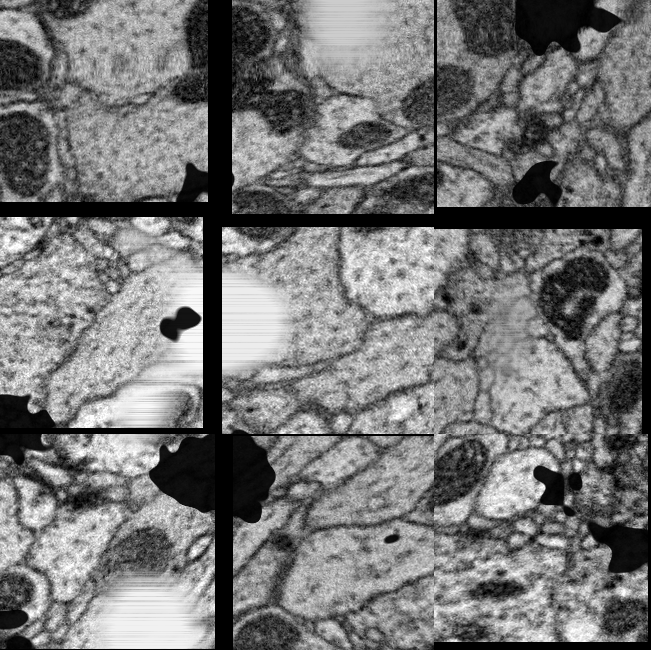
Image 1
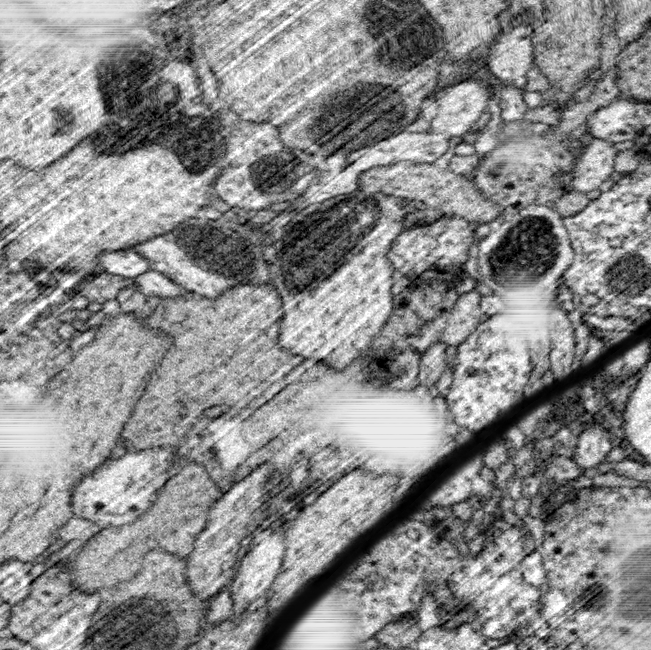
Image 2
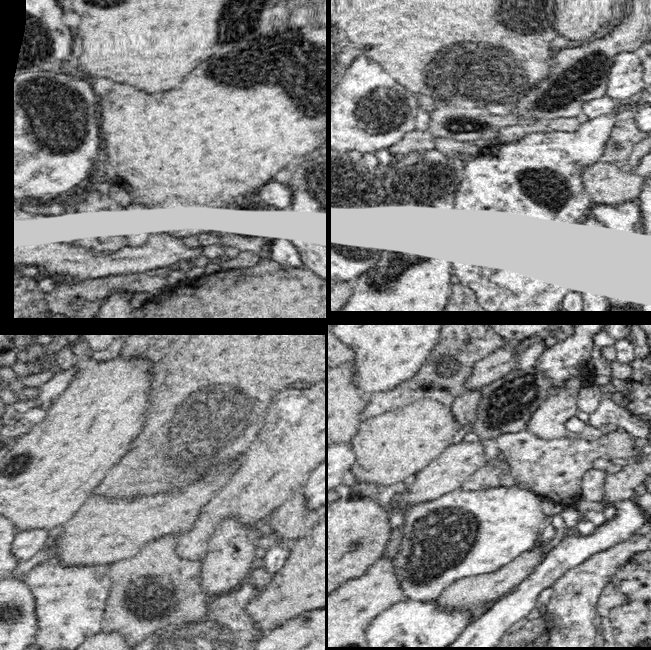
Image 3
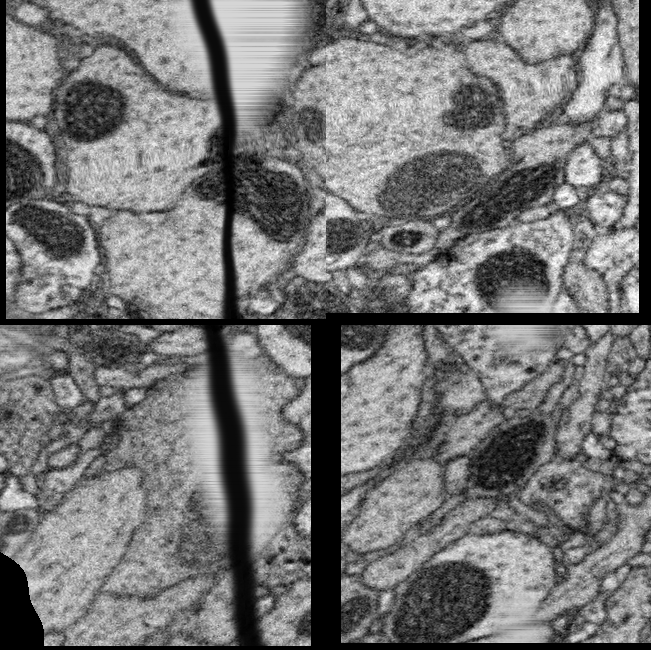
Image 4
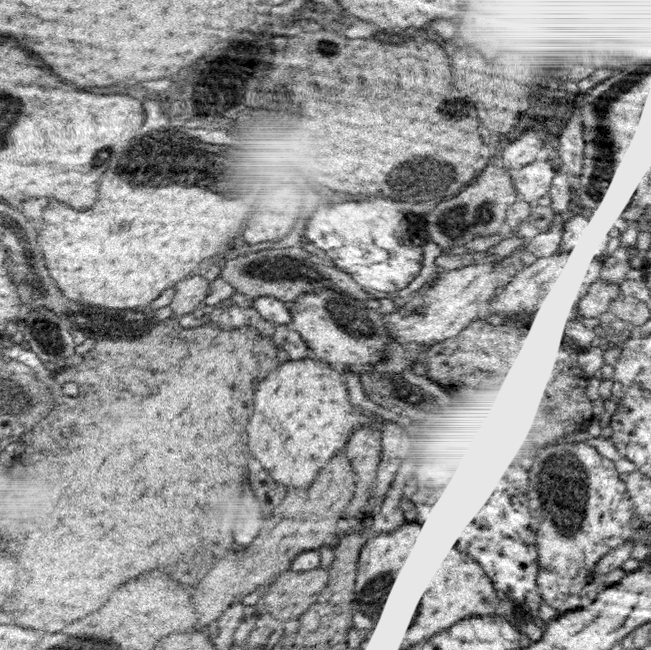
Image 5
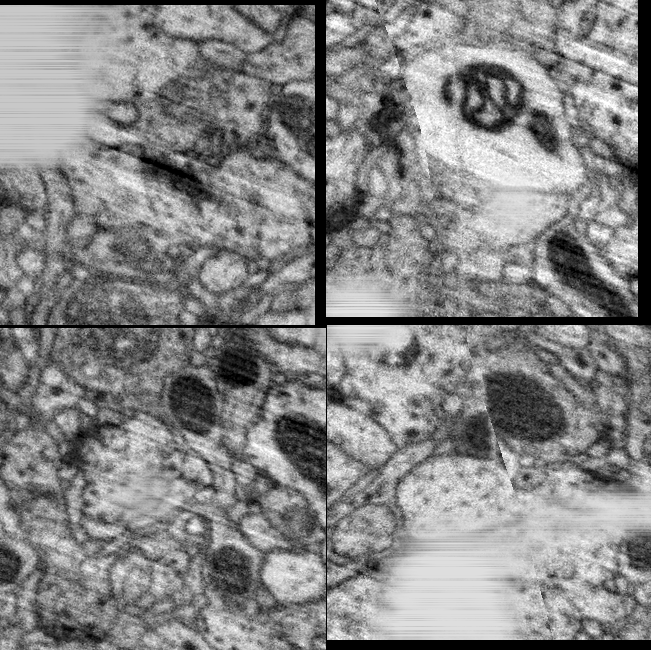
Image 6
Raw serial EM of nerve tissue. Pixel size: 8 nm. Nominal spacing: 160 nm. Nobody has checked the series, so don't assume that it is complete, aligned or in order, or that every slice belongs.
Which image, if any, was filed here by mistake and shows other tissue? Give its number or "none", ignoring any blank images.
6

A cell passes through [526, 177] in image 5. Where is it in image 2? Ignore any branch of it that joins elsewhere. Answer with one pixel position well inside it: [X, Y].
[513, 55]

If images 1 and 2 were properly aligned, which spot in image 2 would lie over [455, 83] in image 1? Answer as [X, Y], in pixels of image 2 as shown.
[375, 96]

